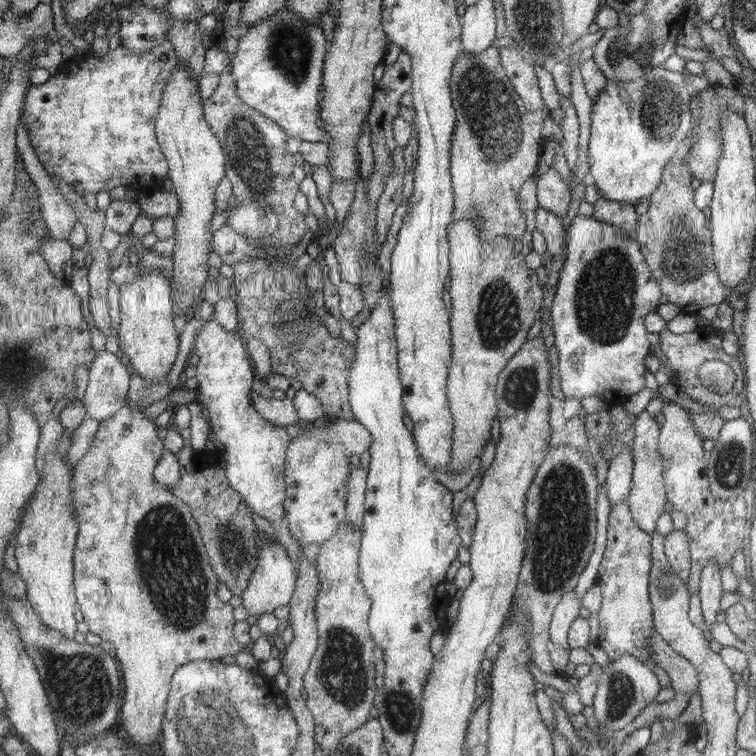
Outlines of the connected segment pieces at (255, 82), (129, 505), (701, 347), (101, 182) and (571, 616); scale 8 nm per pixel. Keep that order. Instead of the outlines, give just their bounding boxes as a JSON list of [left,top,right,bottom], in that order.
[[231,8,329,143],[73,400,246,746],[659,328,746,412],[21,40,176,196],[549,590,581,650]]

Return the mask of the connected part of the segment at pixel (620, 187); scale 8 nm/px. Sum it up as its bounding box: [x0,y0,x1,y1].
[588,65,712,206]

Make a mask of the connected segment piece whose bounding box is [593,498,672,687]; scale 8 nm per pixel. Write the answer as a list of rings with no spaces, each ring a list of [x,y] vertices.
[[[628,498],[618,501],[611,508],[607,534],[608,543],[596,582],[602,595],[602,607],[593,621],[596,642],[608,653],[611,660],[618,659],[620,655],[637,656],[657,674],[662,687],[668,687],[672,684],[669,673],[662,666],[658,666],[649,650],[656,632],[649,600],[651,533],[647,533],[633,519]]]

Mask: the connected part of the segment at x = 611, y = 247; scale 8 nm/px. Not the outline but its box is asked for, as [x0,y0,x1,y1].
[550,215,662,402]

